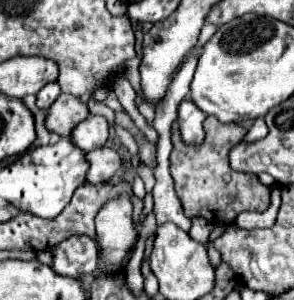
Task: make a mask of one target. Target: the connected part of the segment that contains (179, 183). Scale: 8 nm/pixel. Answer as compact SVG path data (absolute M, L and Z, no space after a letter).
M214 116L204 120L206 140L202 146L182 144L178 136L178 128L172 130L172 156L170 156L170 174L174 178L176 194L182 202L182 208L188 218L202 216L212 224L234 224L236 216L244 210L262 212L270 206L270 188L260 184L254 174L234 172L228 164L230 148L242 142L246 130L238 124L222 124Z

